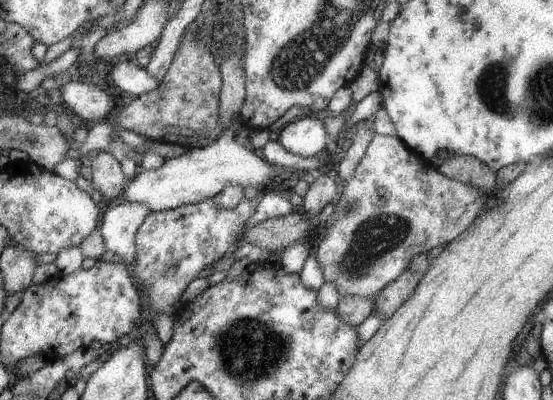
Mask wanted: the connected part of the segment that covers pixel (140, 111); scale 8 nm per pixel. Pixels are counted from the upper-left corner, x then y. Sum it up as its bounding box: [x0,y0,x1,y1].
[118,29,223,150]

